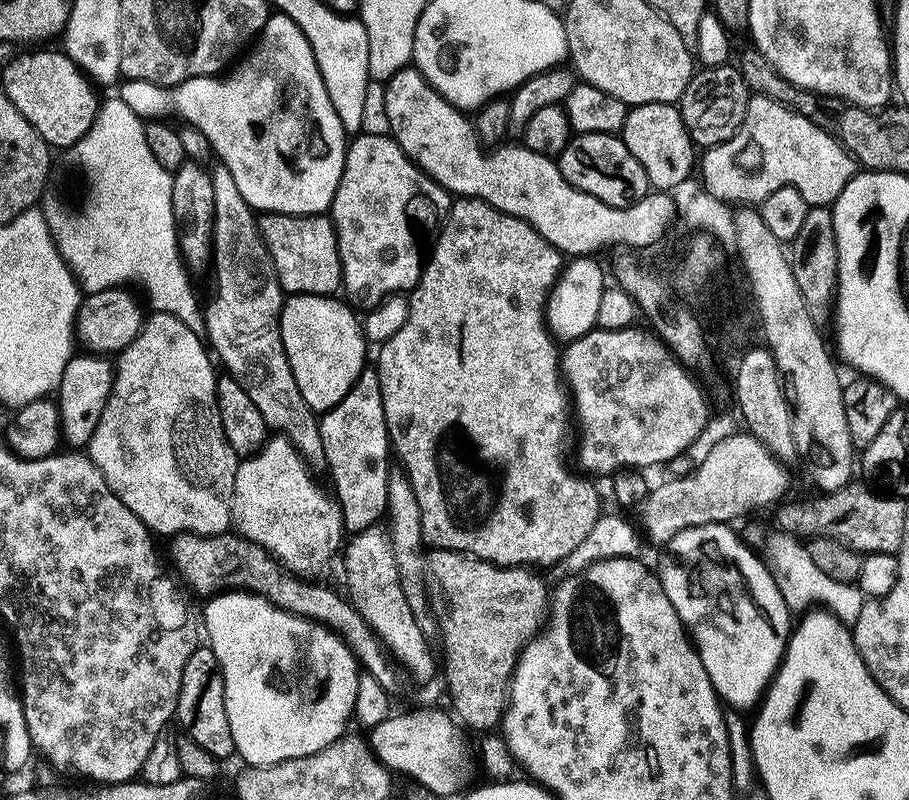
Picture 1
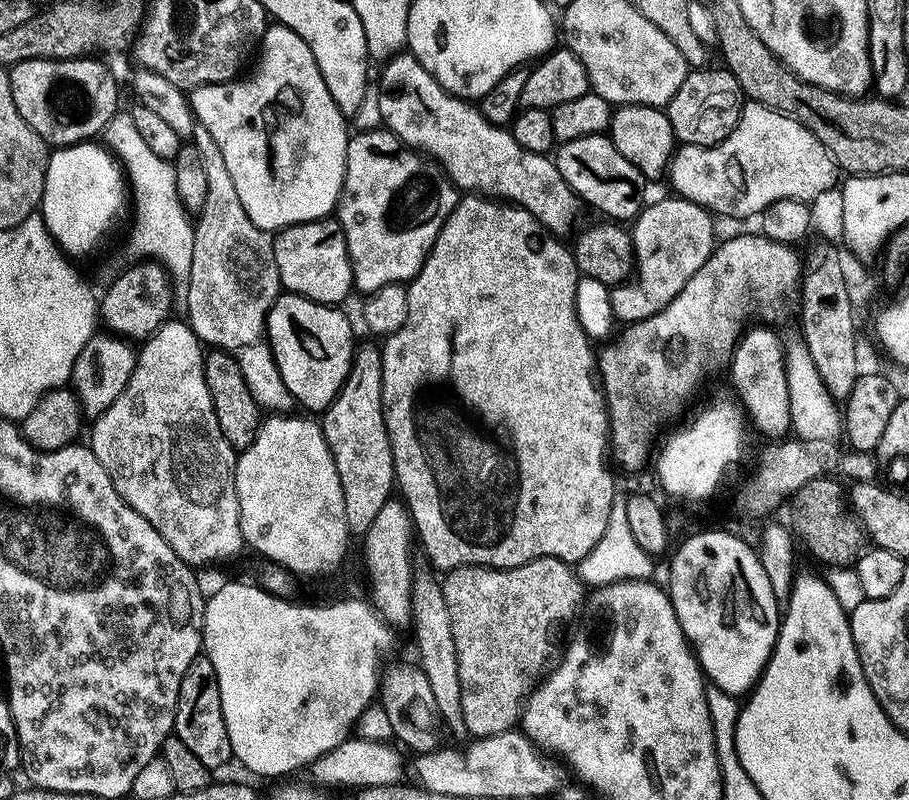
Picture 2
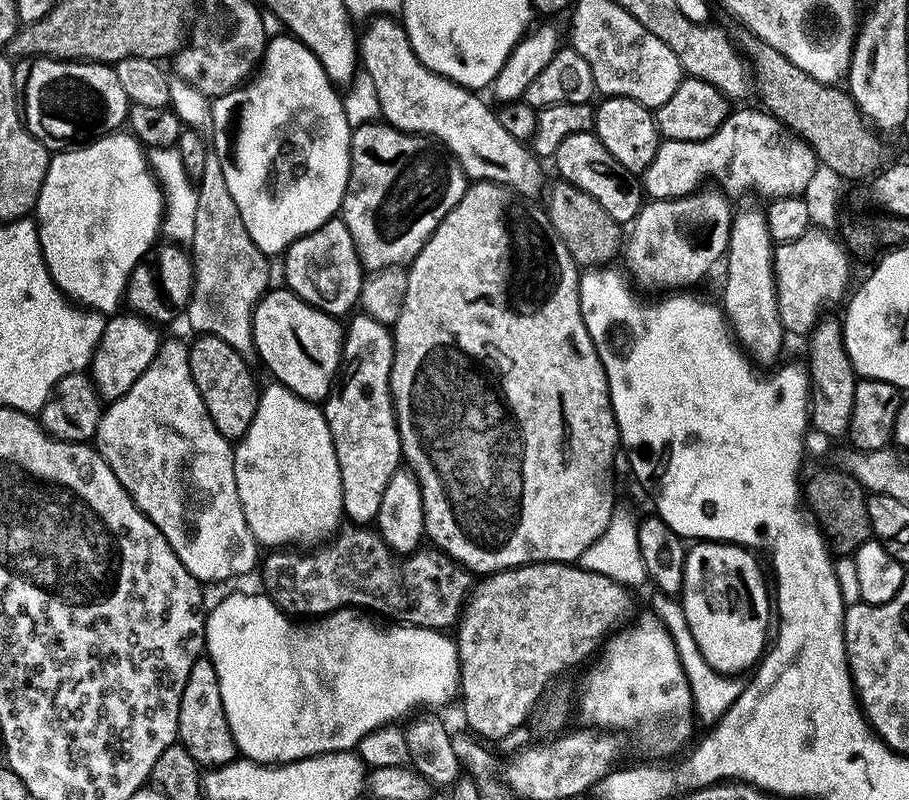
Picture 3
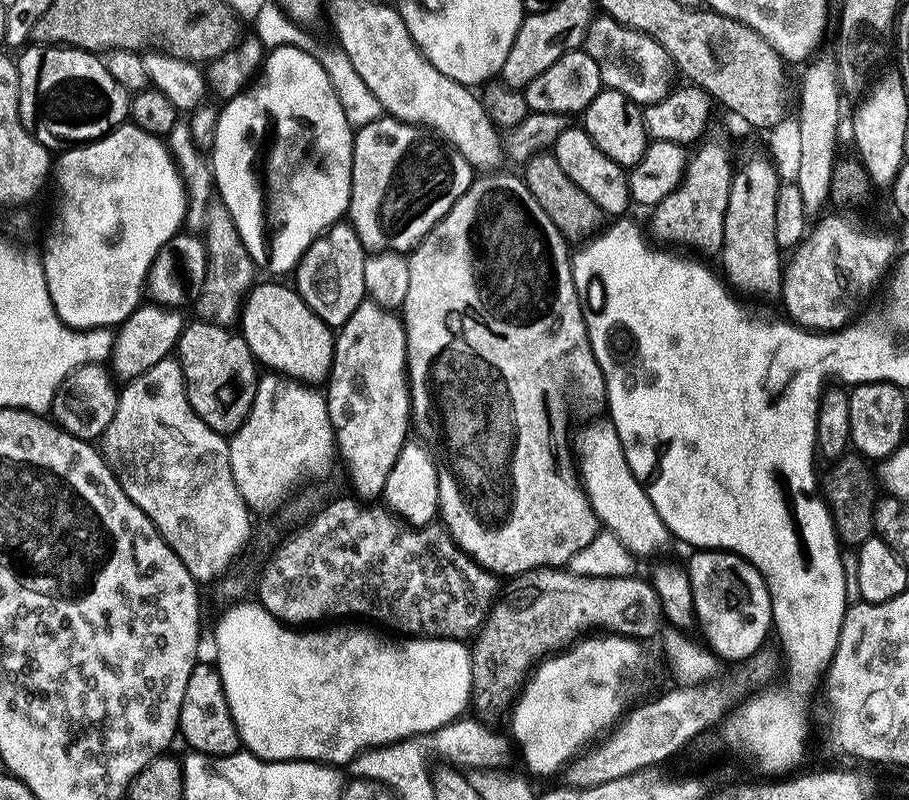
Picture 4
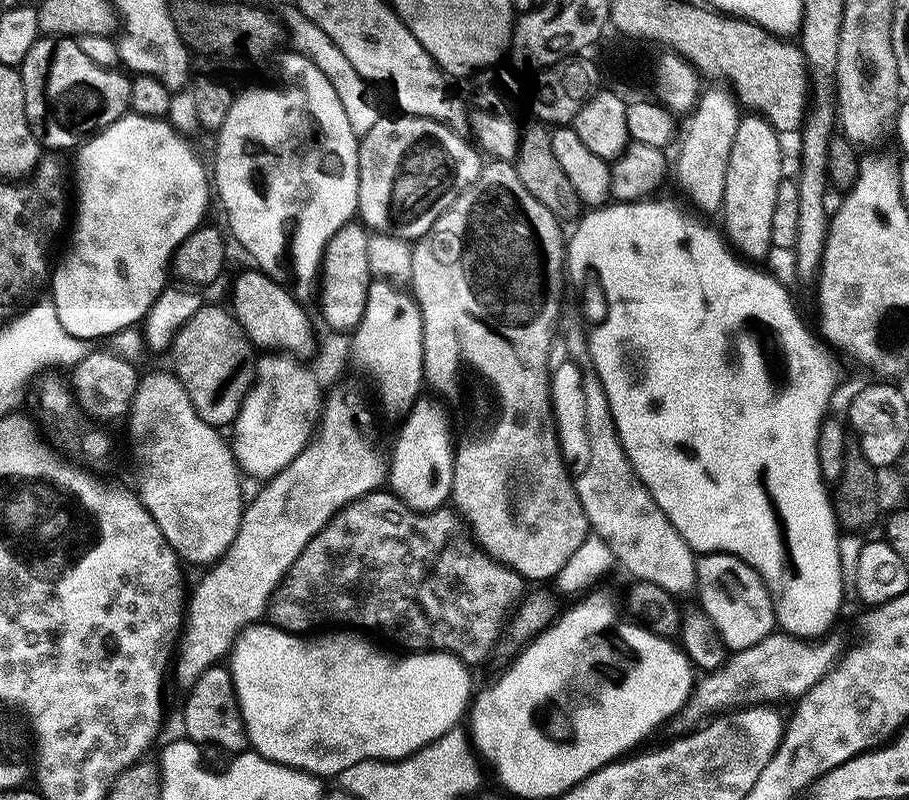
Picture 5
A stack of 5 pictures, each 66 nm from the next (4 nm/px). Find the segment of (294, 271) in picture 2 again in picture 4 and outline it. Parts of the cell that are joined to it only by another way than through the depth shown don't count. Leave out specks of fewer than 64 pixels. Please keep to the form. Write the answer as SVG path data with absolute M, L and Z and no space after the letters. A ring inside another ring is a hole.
M341 222L328 229L314 242L314 246L310 246L310 250L306 250L302 262L296 267L294 273L296 291L329 328L339 330L342 326L346 326L354 310L365 304L368 295L365 271L369 257L351 223Z

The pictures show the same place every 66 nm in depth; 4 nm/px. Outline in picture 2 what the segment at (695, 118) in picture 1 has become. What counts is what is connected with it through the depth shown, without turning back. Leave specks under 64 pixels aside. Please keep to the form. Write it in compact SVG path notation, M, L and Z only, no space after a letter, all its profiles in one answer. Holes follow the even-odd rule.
M725 68L689 71L686 82L674 96L666 111L674 126L677 141L688 147L716 148L733 133L744 110L746 97L738 80Z

